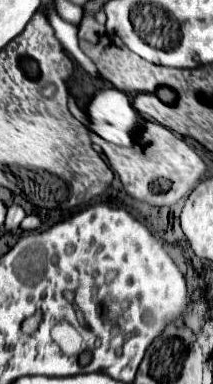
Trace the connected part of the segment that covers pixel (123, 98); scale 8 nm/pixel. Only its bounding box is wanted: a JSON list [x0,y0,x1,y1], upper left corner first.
[87,87,137,146]

